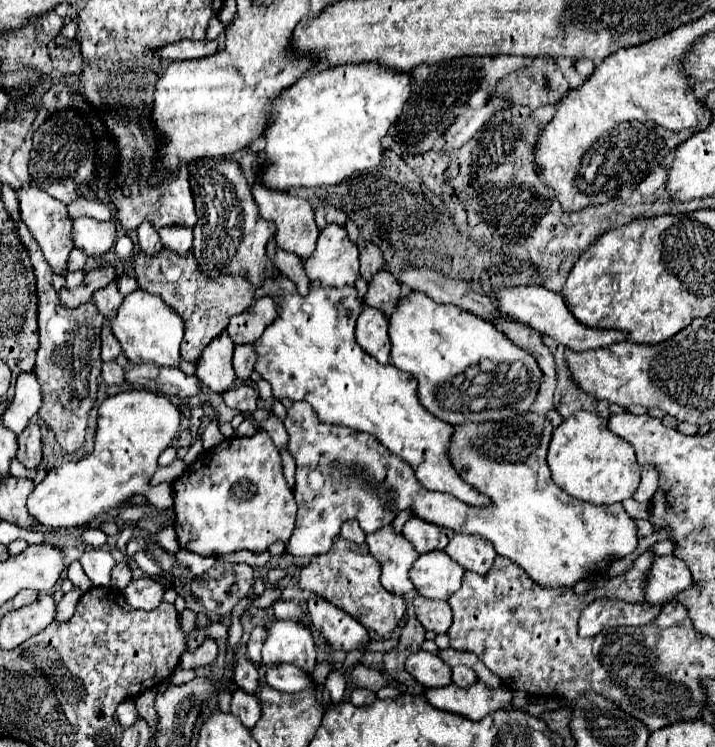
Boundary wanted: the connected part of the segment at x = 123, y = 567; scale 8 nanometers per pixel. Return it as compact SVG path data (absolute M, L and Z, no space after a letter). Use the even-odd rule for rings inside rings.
M117 563L113 569L111 569L111 587L113 589L119 589L123 591L131 581L131 569L127 563Z

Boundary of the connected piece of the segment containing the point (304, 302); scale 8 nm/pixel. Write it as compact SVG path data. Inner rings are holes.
M279 273L273 279L267 277L261 287L255 290L254 303L261 297L271 297L277 303L279 315L253 345L257 353L255 371L271 383L275 399L289 397L293 401L307 401L325 423L339 423L377 437L383 447L387 447L395 455L401 455L411 465L425 489L449 493L469 505L489 503L489 499L481 497L481 493L475 493L471 485L461 481L461 477L457 477L457 471L449 465L445 445L449 445L449 433L453 433L453 427L437 421L437 417L425 413L425 409L417 405L417 381L413 381L409 373L401 373L393 365L381 365L373 361L373 357L369 357L355 341L355 321L363 311L363 299L359 299L355 287L325 289L321 287L321 283L311 281L309 295L301 297L293 281Z

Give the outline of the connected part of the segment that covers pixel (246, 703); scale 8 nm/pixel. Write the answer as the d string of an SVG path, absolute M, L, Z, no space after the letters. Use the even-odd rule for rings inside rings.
M239 687L233 691L233 699L231 699L231 713L235 717L241 719L241 723L247 727L247 729L253 729L255 723L259 721L259 715L261 715L261 705L257 701L255 695L251 693L245 693L241 691Z

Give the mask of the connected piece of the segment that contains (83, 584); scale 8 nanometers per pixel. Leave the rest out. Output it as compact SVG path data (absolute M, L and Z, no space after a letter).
M78 560L74 561L69 566L67 577L74 585L78 586L83 593L93 587L91 580L85 575Z

